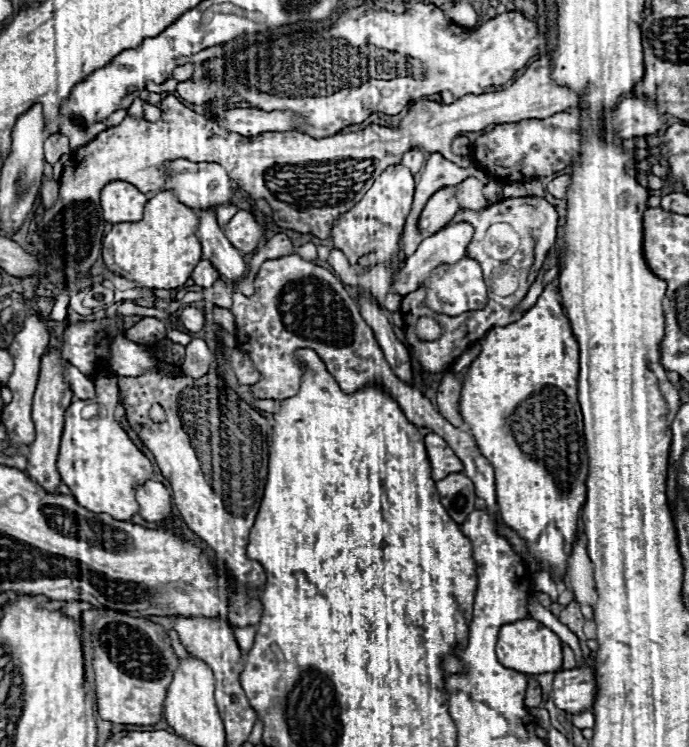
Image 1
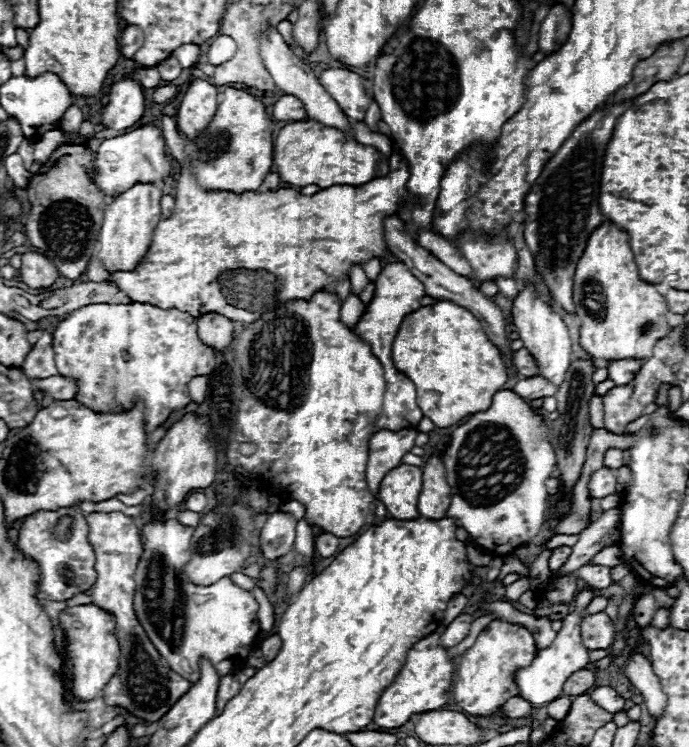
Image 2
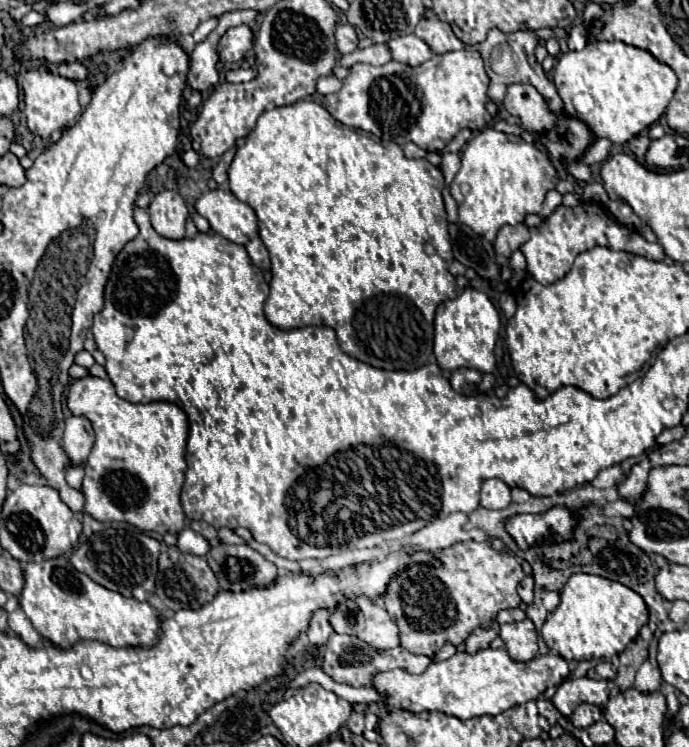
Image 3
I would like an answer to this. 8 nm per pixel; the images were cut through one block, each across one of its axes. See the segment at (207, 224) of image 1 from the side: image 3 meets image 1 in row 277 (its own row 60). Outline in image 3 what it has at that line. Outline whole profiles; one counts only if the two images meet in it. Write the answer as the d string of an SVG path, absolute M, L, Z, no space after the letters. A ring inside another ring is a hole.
M246 24L226 30L218 42L218 56L226 64L242 62L246 52L252 48L252 30Z

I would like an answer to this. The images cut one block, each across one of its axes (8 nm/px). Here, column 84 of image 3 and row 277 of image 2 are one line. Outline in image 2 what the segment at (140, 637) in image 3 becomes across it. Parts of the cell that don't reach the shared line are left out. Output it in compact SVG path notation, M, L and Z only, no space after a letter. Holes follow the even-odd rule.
M602 222L592 232L576 266L574 306L576 316L582 322L580 346L596 360L648 360L652 356L654 344L672 332L672 326L666 320L666 298L656 290L654 284L648 284L640 278L630 248L630 238L612 222Z

